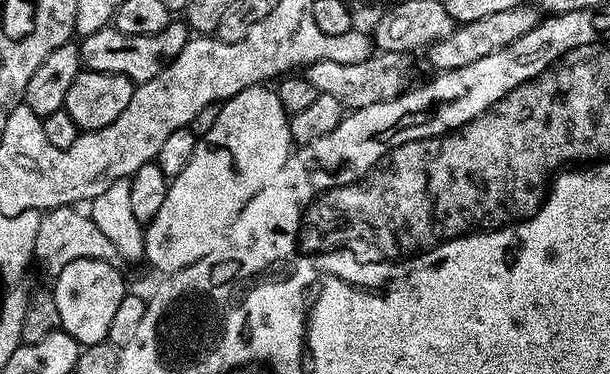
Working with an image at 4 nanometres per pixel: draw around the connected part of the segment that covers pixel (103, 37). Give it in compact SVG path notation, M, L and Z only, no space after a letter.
M170 19L167 30L159 30L159 34L123 34L112 26L99 30L90 36L80 37L82 65L90 72L103 74L123 74L134 85L155 78L170 62L187 46L191 38L191 29L184 19Z

